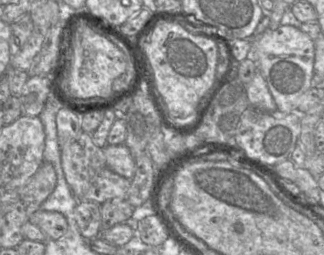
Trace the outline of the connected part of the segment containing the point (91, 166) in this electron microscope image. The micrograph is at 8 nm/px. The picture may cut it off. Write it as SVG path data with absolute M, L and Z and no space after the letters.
M83 132L70 145L61 148L61 162L66 181L79 202L104 202L113 198L125 198L131 180L110 170L106 164L103 148L93 143L91 134Z

